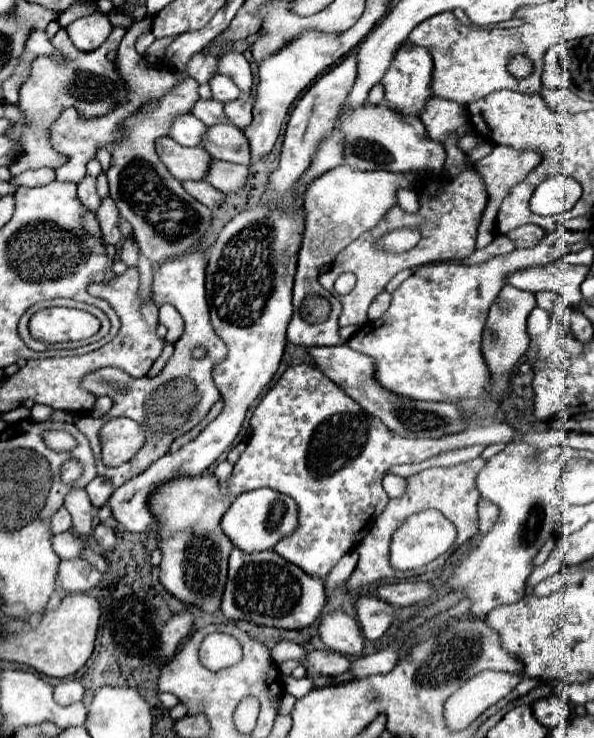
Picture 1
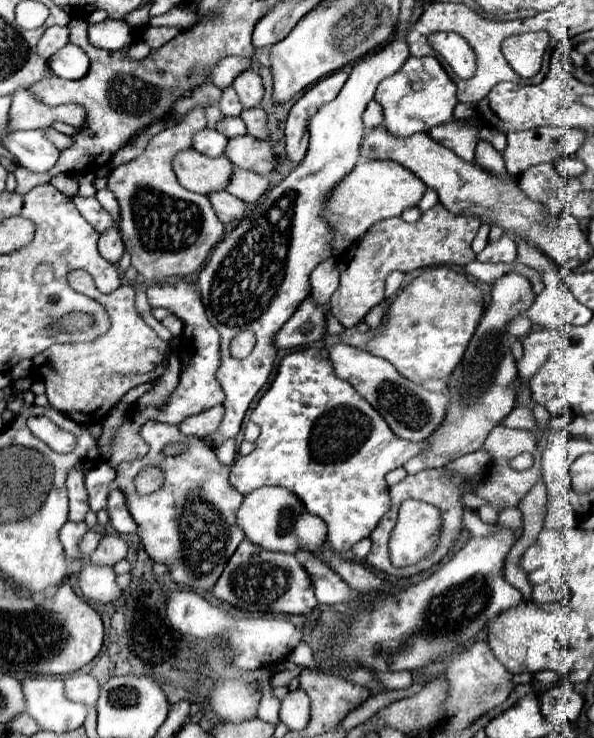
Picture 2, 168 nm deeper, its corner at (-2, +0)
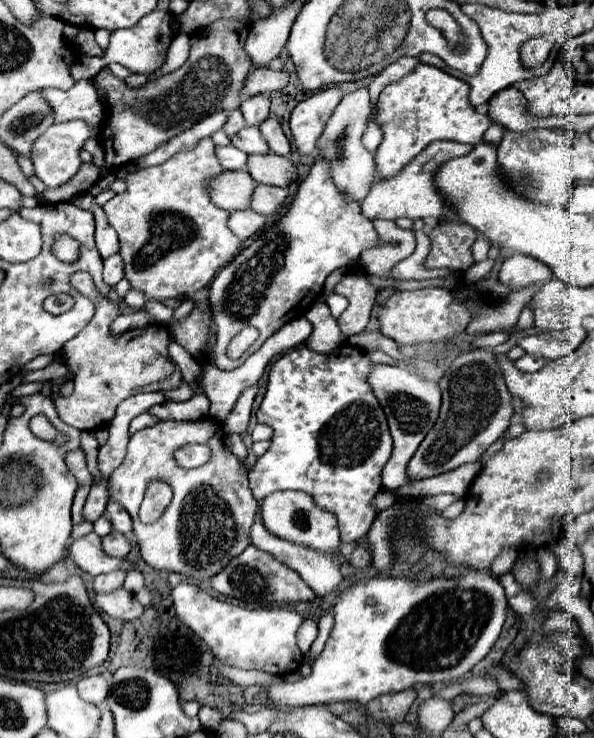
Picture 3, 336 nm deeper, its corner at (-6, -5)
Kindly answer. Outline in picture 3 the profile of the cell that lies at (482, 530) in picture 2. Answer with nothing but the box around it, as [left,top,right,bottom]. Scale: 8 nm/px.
[490,546,516,576]

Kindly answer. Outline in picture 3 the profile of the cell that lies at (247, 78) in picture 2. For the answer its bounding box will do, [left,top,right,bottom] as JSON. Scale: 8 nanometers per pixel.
[240,94,270,126]

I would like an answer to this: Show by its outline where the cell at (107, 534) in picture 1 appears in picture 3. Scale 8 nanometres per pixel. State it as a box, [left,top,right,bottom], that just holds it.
[94,568,126,592]

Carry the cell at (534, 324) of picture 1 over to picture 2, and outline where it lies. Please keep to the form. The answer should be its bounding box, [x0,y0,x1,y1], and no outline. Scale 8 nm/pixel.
[508,317,532,337]

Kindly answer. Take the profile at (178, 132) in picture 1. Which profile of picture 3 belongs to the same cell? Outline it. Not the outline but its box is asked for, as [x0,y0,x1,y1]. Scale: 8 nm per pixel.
[216,146,246,170]

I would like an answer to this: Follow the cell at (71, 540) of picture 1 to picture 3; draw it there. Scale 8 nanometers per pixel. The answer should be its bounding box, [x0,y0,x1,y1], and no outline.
[102,532,130,558]

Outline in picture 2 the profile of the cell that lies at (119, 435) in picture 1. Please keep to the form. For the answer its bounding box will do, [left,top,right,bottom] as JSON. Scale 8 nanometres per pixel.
[116,421,244,591]

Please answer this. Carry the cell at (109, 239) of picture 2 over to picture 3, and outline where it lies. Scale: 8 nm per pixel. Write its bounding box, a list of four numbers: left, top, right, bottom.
[104,254,124,288]

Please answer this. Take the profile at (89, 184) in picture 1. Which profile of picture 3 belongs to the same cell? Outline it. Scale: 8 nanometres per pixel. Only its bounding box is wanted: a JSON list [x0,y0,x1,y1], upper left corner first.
[92,206,118,258]

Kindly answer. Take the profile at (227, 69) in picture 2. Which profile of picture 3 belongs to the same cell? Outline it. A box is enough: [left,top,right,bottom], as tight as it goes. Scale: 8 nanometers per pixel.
[242,68,288,98]

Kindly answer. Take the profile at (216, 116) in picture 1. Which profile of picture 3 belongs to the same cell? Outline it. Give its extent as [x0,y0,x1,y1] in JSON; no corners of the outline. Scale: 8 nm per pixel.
[230,126,268,154]

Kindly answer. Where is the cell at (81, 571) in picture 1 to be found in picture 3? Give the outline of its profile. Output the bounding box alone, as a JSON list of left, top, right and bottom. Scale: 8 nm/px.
[94,588,144,620]

